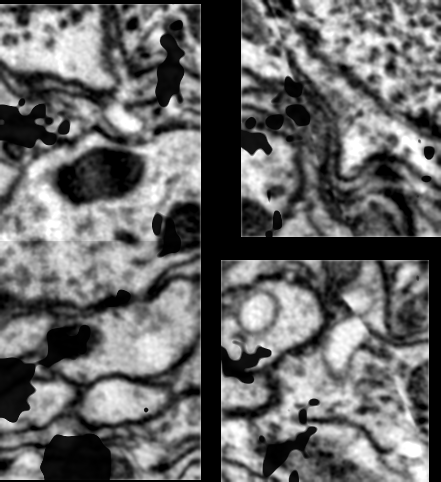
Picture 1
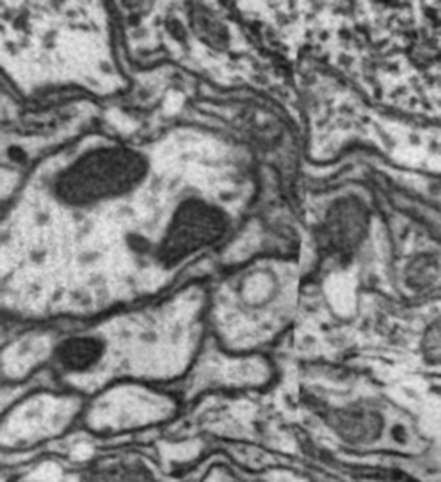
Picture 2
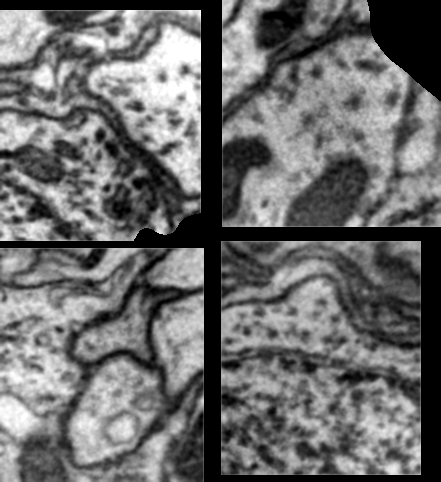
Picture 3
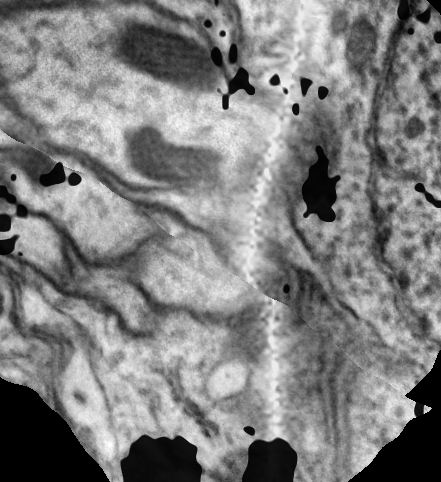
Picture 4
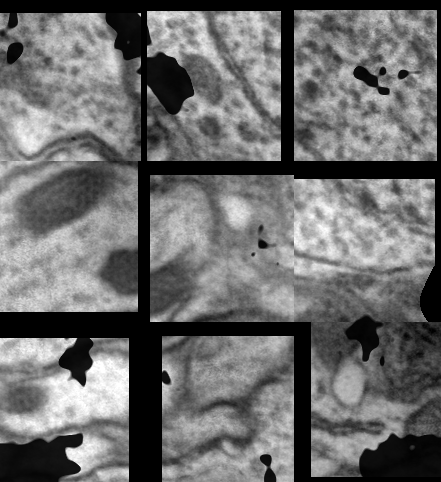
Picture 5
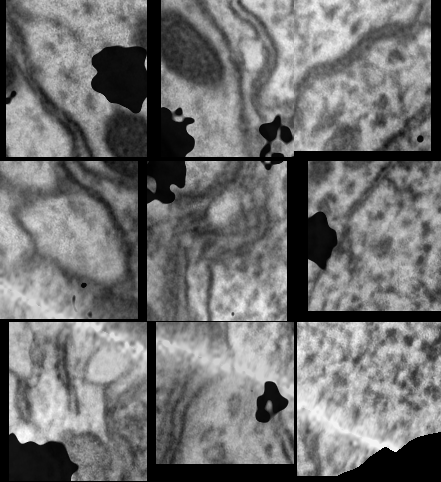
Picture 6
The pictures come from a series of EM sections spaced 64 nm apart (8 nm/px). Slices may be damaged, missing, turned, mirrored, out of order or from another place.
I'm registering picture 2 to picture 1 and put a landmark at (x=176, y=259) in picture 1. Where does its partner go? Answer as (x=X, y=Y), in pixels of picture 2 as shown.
(x=186, y=261)

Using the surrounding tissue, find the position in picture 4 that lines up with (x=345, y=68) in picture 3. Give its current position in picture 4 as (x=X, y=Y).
(x=41, y=78)

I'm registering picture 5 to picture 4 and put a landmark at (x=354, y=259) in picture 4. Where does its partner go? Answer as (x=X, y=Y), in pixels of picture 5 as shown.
(x=363, y=233)

